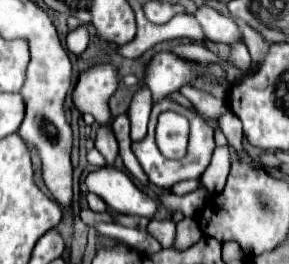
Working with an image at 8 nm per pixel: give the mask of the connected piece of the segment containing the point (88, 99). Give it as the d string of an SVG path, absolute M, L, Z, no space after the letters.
M88 65L86 71L80 73L80 79L72 93L72 101L80 113L90 113L100 125L106 125L110 121L108 99L116 93L118 83L120 77L116 65Z

